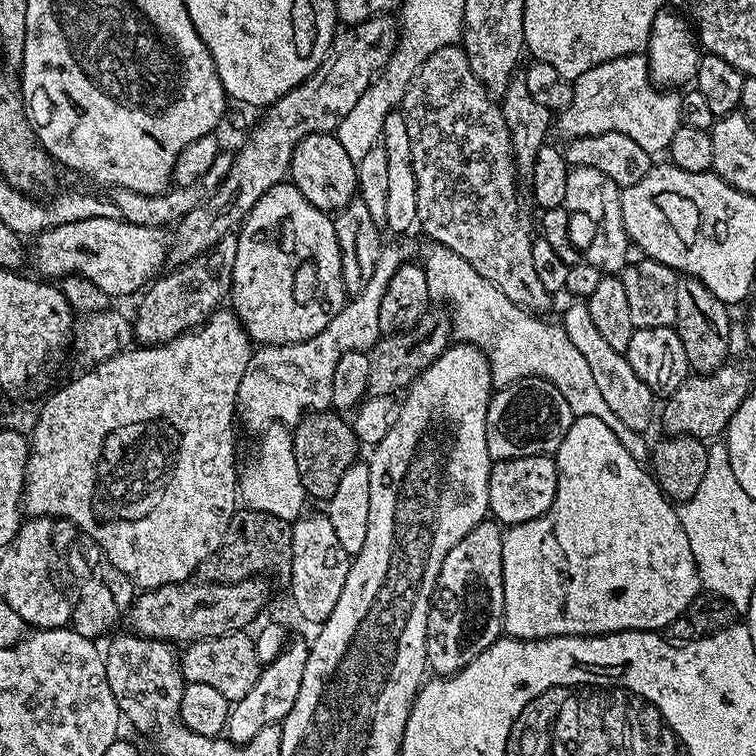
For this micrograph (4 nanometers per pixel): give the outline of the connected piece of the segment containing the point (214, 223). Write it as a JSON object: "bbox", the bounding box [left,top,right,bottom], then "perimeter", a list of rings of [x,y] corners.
{"bbox":[167,15,398,266],"perimeter":[[[391,15],[371,16],[370,19],[362,21],[361,24],[353,24],[337,31],[336,37],[332,39],[332,47],[328,49],[328,56],[314,70],[310,78],[306,78],[294,90],[290,90],[282,98],[278,98],[263,113],[264,121],[248,136],[248,141],[232,157],[232,165],[228,177],[211,192],[207,200],[196,209],[190,211],[174,225],[168,246],[167,263],[179,266],[190,262],[198,254],[210,250],[222,238],[233,235],[243,224],[250,210],[275,184],[285,183],[286,177],[292,171],[292,159],[294,158],[294,146],[302,142],[309,134],[322,134],[323,132],[335,133],[336,128],[350,114],[350,110],[366,94],[366,90],[375,82],[376,77],[384,71],[384,67],[390,62],[390,58],[396,49],[398,39],[398,24]]]}

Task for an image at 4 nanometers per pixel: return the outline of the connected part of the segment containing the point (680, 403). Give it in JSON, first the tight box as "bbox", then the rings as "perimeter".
{"bbox":[658,362,754,442],"perimeter":[[[729,362],[705,376],[689,375],[682,386],[678,386],[678,390],[663,401],[658,420],[664,423],[665,433],[668,436],[693,436],[695,440],[705,442],[723,437],[728,431],[730,418],[734,418],[738,406],[742,406],[748,397],[748,389],[754,384],[751,374],[742,365],[740,362]]]}

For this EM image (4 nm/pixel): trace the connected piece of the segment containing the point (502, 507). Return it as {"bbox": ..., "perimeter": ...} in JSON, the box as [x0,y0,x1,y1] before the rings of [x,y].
{"bbox":[488,456,558,526],"perimeter":[[[523,456],[495,461],[488,483],[489,513],[504,526],[530,522],[550,510],[557,486],[558,470],[552,456]]]}

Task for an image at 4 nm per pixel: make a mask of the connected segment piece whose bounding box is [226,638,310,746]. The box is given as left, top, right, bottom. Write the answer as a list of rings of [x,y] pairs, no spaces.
[[[289,639],[276,658],[260,669],[258,682],[250,689],[246,698],[235,701],[228,713],[227,739],[239,746],[250,742],[258,730],[267,724],[280,724],[290,714],[294,702],[298,699],[298,690],[302,687],[302,674],[306,674],[306,658],[309,641]]]

